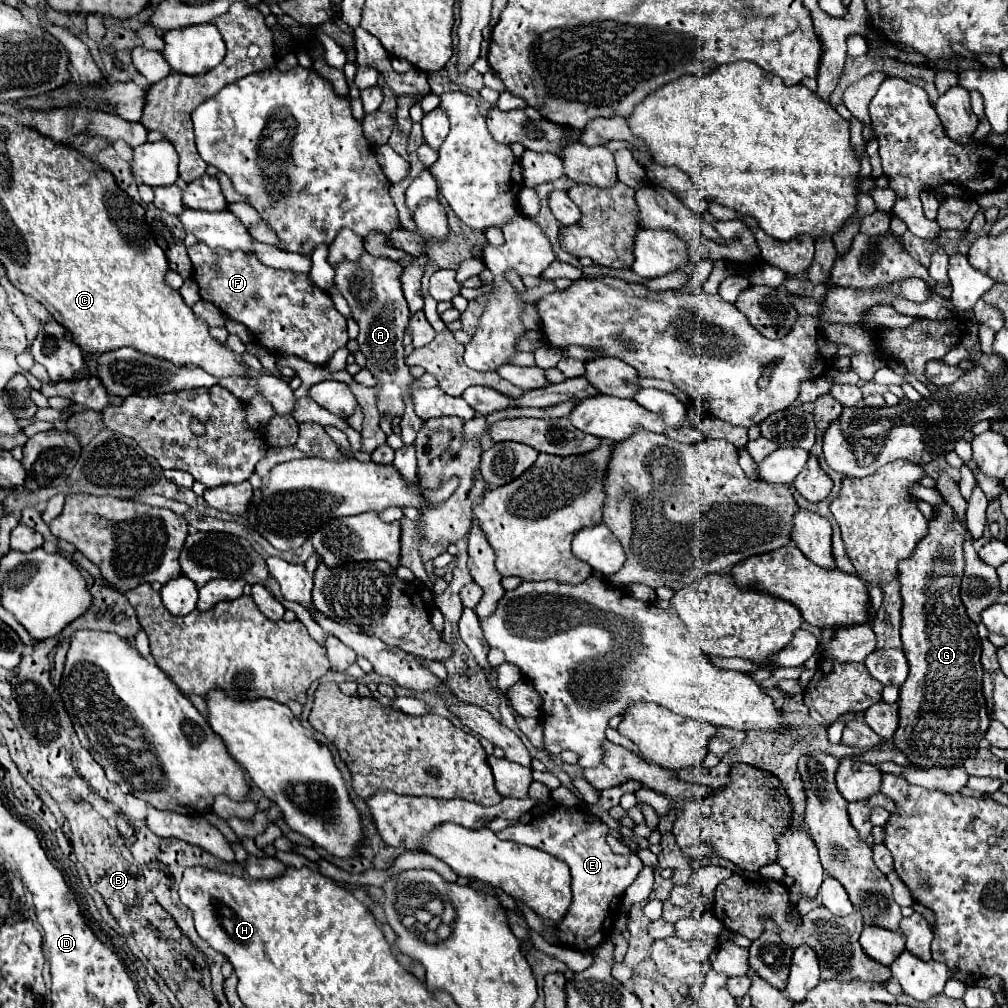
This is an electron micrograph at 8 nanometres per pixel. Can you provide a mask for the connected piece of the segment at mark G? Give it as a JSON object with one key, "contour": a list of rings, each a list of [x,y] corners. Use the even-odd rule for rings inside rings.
{"contour":[[[950,504],[934,508],[934,518],[928,520],[928,534],[916,544],[914,552],[898,562],[898,578],[902,584],[902,644],[910,664],[910,674],[900,686],[900,726],[894,734],[896,748],[920,768],[954,768],[978,752],[980,740],[988,730],[990,716],[980,690],[980,636],[976,624],[964,612],[960,600],[960,580],[964,574],[964,522],[954,514]]]}

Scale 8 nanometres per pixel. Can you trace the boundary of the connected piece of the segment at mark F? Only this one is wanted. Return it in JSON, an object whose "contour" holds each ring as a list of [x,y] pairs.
{"contour":[[[202,242],[188,248],[188,256],[202,300],[212,302],[228,318],[244,324],[256,342],[270,352],[294,354],[312,364],[326,364],[340,346],[346,346],[346,318],[340,316],[330,296],[314,286],[306,274],[276,270],[264,266],[254,254],[210,248]]]}

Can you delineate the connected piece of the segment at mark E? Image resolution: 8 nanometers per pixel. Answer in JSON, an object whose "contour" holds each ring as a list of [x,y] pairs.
{"contour":[[[556,806],[552,812],[544,814],[542,818],[534,818],[528,824],[512,824],[496,832],[498,838],[508,838],[518,844],[540,848],[548,854],[554,854],[570,866],[574,884],[572,906],[568,910],[568,916],[564,916],[558,924],[544,922],[550,942],[558,942],[576,950],[592,950],[602,942],[604,934],[610,936],[610,928],[614,926],[614,920],[620,914],[622,894],[636,880],[644,864],[636,854],[614,854],[612,848],[606,844],[606,834],[608,826],[598,816],[590,814],[588,810],[566,806]]]}

